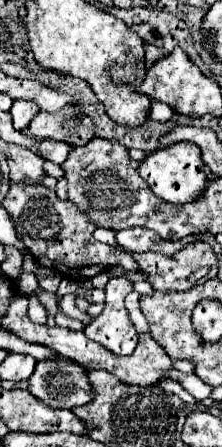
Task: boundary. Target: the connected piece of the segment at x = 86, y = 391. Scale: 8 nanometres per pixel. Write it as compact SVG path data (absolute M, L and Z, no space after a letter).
M66 358L40 360L28 380L28 390L52 408L74 408L94 400L88 372Z

